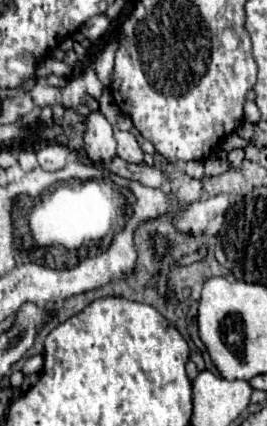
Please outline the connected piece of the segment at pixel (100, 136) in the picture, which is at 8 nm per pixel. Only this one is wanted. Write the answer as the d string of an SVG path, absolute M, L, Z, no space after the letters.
M91 111L89 115L83 117L83 123L85 123L85 135L83 135L83 141L85 141L85 151L87 151L87 157L91 161L109 161L113 159L117 153L115 153L115 139L113 139L113 129L111 129L111 123L105 119L105 115L101 111Z

